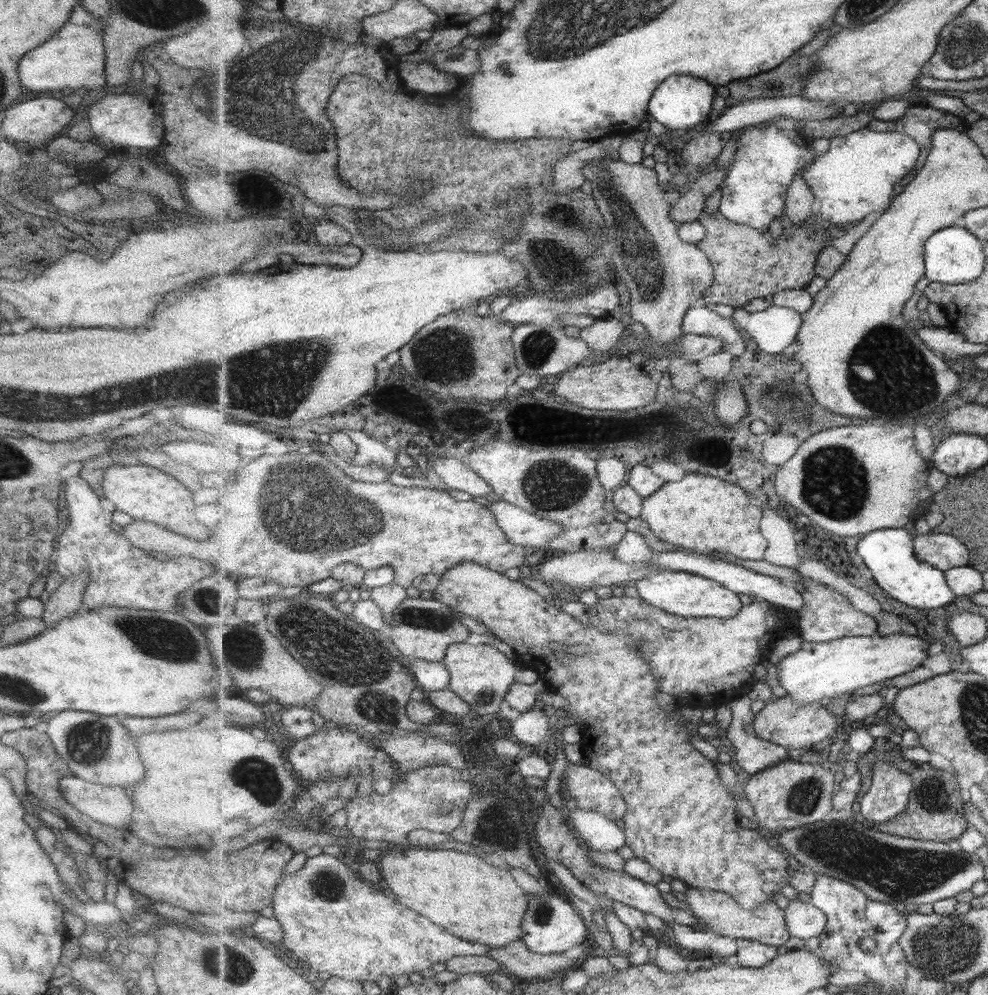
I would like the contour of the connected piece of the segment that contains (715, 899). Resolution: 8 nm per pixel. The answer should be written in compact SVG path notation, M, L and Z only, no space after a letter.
M687 889L685 893L687 908L697 917L701 927L721 936L753 940L769 946L781 947L791 940L786 918L786 910L781 910L773 900L754 910L745 910L733 897L716 890Z

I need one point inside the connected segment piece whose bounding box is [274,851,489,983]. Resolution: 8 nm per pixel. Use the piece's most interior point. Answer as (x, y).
(341, 926)

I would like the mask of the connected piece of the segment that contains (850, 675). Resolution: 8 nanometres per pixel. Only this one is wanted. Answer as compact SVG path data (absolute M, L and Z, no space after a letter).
M908 634L893 636L847 636L830 642L803 642L801 650L789 654L778 665L778 682L801 706L849 698L851 692L907 674L923 665L929 644Z

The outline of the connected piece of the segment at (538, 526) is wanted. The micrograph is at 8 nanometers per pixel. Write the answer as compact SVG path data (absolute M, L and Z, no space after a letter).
M503 499L490 503L488 509L513 544L532 547L535 553L546 549L550 540L556 538L560 530L564 530L559 522L543 520L540 516Z

